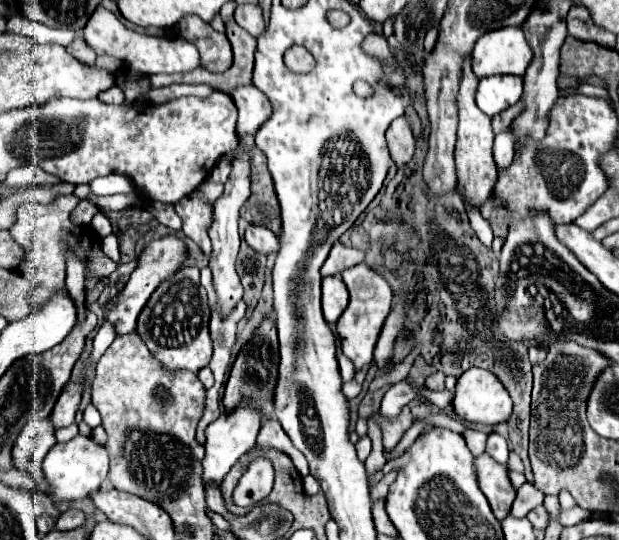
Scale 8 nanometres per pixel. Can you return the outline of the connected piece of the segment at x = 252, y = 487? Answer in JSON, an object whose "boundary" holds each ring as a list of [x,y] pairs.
{"boundary":[[[258,458],[250,463],[246,473],[242,475],[238,487],[234,489],[236,505],[254,505],[262,501],[274,484],[274,468],[266,458]]]}

